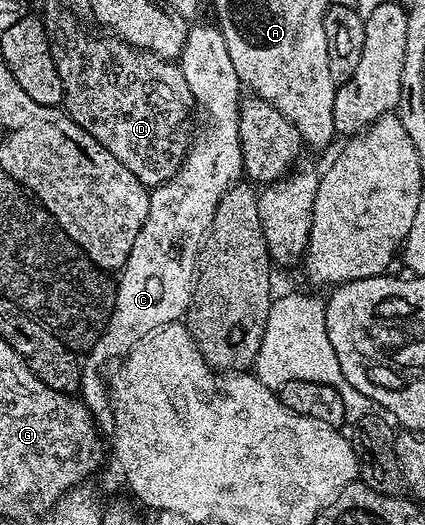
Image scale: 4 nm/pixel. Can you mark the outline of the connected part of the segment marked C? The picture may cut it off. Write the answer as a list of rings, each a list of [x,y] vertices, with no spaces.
[[[196,23],[189,28],[186,43],[178,58],[182,75],[186,75],[186,83],[190,83],[192,100],[198,110],[198,121],[200,117],[200,130],[191,138],[188,154],[184,156],[184,162],[176,174],[166,183],[157,185],[151,190],[148,218],[142,231],[138,231],[138,239],[134,239],[130,259],[124,264],[124,268],[119,270],[120,282],[117,280],[114,285],[116,298],[114,311],[110,315],[110,323],[106,331],[102,331],[98,343],[94,343],[94,347],[88,350],[86,360],[80,370],[79,400],[83,401],[84,406],[92,413],[96,428],[101,431],[113,428],[114,411],[110,385],[105,374],[104,377],[100,374],[100,368],[107,361],[119,362],[139,341],[146,339],[146,335],[150,335],[155,329],[161,329],[170,323],[180,321],[187,314],[192,298],[194,278],[198,272],[198,258],[204,238],[208,236],[210,223],[214,219],[214,211],[218,211],[218,203],[222,195],[226,195],[230,186],[237,184],[244,173],[242,147],[238,135],[238,115],[242,100],[242,86],[238,79],[238,71],[234,71],[234,63],[230,63],[230,51],[226,51],[226,39],[220,33],[219,28],[212,23],[200,24],[204,23]]]

